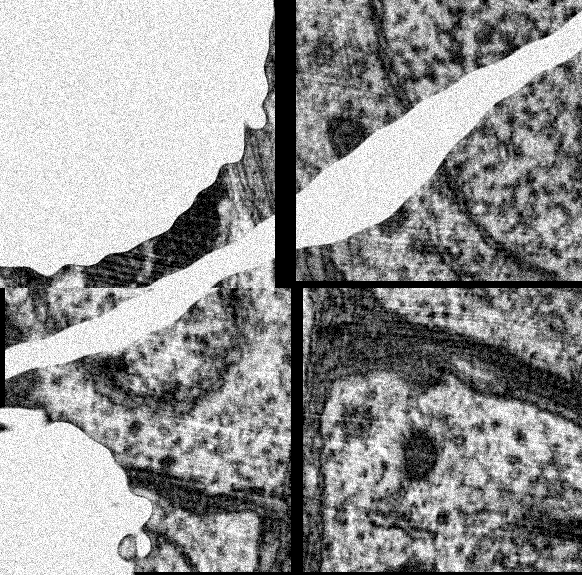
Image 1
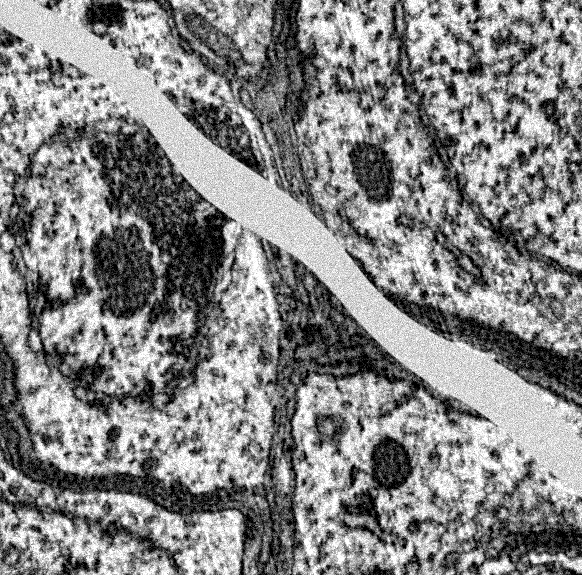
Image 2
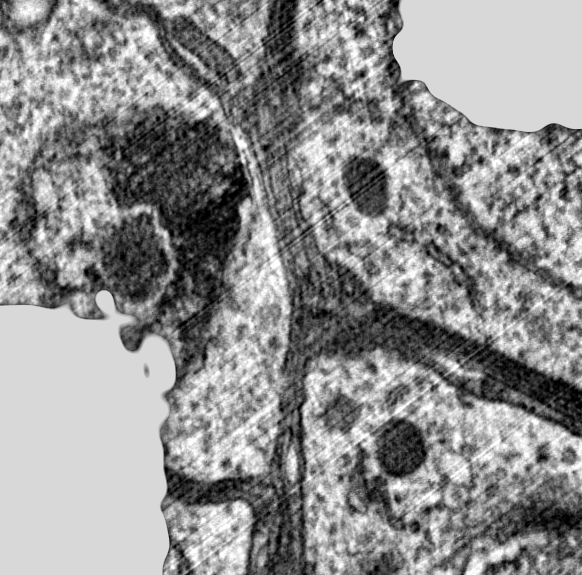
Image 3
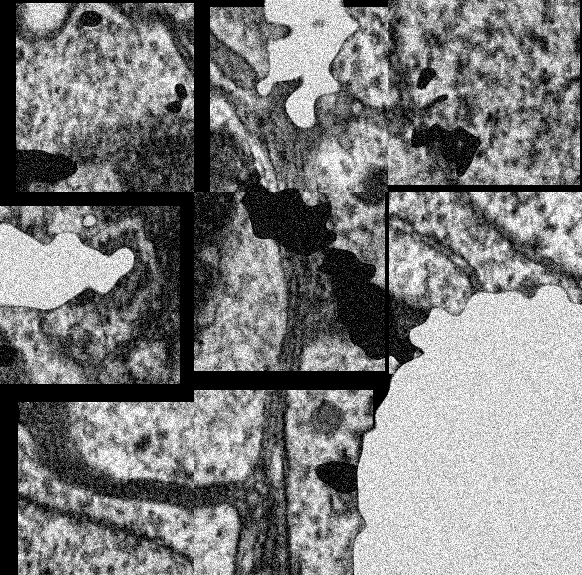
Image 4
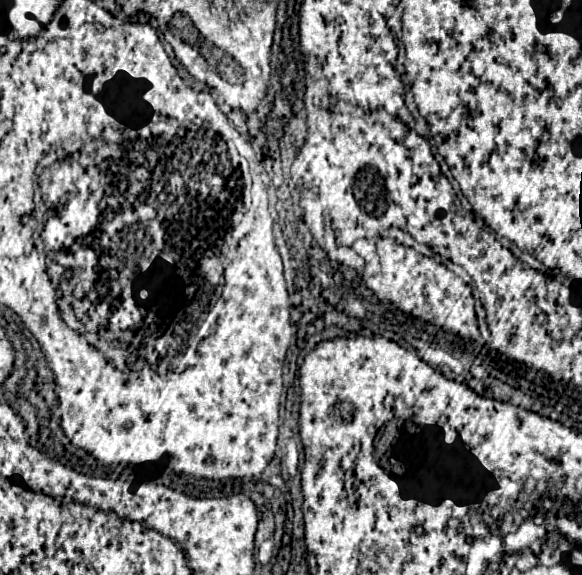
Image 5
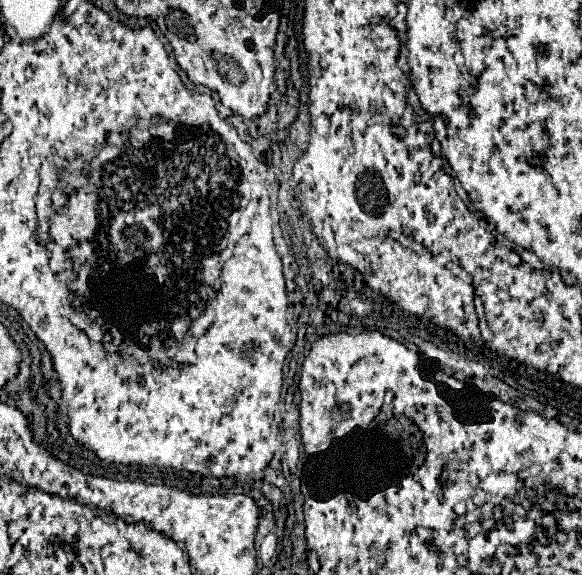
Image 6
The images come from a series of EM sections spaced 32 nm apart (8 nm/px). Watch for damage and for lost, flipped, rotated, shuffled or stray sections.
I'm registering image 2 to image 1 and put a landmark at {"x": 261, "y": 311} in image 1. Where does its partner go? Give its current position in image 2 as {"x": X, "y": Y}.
{"x": 234, "y": 314}

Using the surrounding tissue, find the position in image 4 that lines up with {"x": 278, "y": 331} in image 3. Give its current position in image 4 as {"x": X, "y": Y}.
{"x": 275, "y": 318}

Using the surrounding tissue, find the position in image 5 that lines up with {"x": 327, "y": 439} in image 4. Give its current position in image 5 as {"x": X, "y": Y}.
{"x": 343, "y": 433}

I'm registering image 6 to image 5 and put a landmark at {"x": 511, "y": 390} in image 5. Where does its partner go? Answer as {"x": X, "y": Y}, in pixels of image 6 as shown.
{"x": 511, "y": 390}

